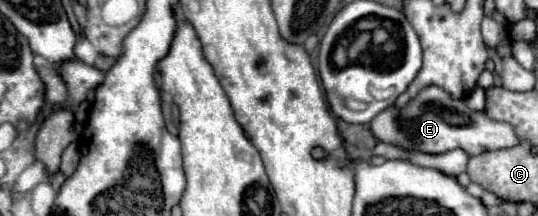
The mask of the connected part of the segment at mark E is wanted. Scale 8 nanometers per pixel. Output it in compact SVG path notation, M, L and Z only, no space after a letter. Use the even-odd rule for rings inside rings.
M437 85L421 89L417 97L411 99L405 107L387 107L371 121L369 127L377 141L421 153L445 153L461 147L469 155L479 155L491 149L513 147L517 143L517 137L509 123L487 119L485 113L469 109L463 99L451 97L451 93Z

